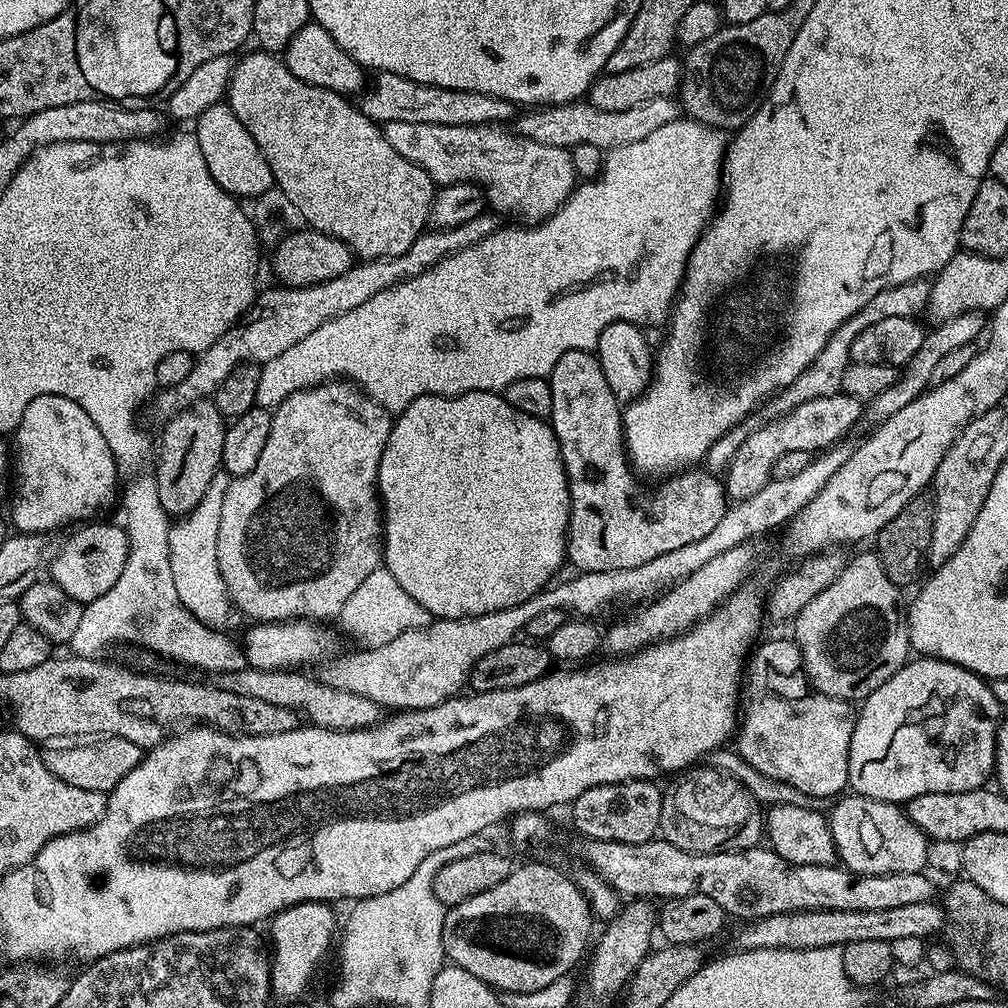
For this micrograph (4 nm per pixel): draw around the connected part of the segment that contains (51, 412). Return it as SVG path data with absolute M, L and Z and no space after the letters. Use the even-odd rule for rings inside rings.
M58 394L34 398L22 414L14 439L10 524L17 533L49 534L63 524L75 525L79 516L95 517L92 515L117 495L116 460L106 438L102 438L102 430L94 426L90 414L78 402Z

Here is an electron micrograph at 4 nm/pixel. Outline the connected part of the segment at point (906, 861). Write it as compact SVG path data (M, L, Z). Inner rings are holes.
M855 794L841 795L833 804L836 805L832 812L827 813L828 829L834 838L839 863L849 872L885 876L919 872L927 865L930 841L914 822L910 822L901 805Z

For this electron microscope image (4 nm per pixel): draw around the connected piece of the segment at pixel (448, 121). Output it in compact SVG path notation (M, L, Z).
M376 72L373 77L366 91L359 97L361 100L358 100L358 107L362 114L366 114L381 126L389 124L392 120L394 122L426 122L438 126L466 126L467 124L500 126L511 121L518 112L517 105L510 103L509 100L494 98L490 94L430 86L389 72Z

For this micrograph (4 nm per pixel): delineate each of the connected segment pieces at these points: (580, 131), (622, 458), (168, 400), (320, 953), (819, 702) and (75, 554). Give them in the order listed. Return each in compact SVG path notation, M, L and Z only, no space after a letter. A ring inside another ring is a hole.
M663 96L650 98L650 102L642 102L642 106L630 106L630 110L598 110L587 102L573 102L525 112L528 112L525 116L520 114L515 117L514 131L517 136L530 142L542 142L542 146L558 146L569 150L579 144L611 150L618 146L630 146L630 142L647 138L653 130L666 126L666 122L674 122L678 118L678 104L675 99Z
M570 350L566 354L562 354L562 358L558 358L558 362L554 366L552 375L547 377L547 381L554 394L554 410L550 417L550 423L554 434L558 438L558 446L560 447L562 462L564 463L564 473L568 476L568 489L570 490L570 498L572 499L572 513L568 519L568 538L566 541L566 560L569 565L573 564L576 570L580 572L608 572L611 568L637 568L654 558L658 558L662 554L670 554L674 550L678 550L678 546L690 546L690 542L694 542L698 535L696 520L715 522L724 517L725 512L730 507L725 485L722 483L719 475L713 474L703 467L700 469L700 466L692 466L683 472L669 475L661 483L665 484L661 486L660 492L643 492L640 489L640 484L636 481L638 479L637 473L628 459L628 449L624 446L622 405L620 401L614 398L614 390L610 390L610 382L606 382L606 374L602 374L602 366L595 351L583 352L582 350Z
M491 215L470 218L470 222L464 223L463 226L425 230L416 239L414 246L406 250L406 254L353 263L352 268L346 270L346 274L338 274L338 278L330 278L321 284L311 284L305 288L275 286L276 288L268 288L265 292L263 289L252 307L232 325L232 328L226 330L226 334L222 334L222 338L218 338L214 346L195 357L186 382L182 382L177 388L163 389L155 397L156 408L161 412L161 417L173 416L175 412L189 408L198 400L211 397L220 389L222 382L226 382L230 370L234 370L240 364L263 366L270 358L278 358L282 350L290 350L290 346L302 342L302 338L318 330L322 322L330 322L330 318L338 318L338 314L354 310L354 306L360 306L367 299L374 298L374 294L430 270L430 266L442 262L442 258L482 242L482 238L495 232L498 227L498 221L495 220L497 217Z
M308 900L304 904L290 906L285 912L271 917L270 944L274 949L274 959L271 961L272 991L277 997L280 995L282 1001L295 1001L303 997L303 992L307 990L308 983L316 972L316 963L327 954L331 944L333 947L334 937L338 932L338 920L336 924L336 916L332 913L332 908L331 903ZM332 935L334 935L333 940Z
M795 639L768 640L751 653L742 681L742 699L738 727L734 733L734 751L754 770L789 783L810 798L836 798L848 788L850 738L854 734L856 712L847 700L839 700L816 691L804 675L804 663Z
M96 522L85 523L88 524L85 528L77 527L77 532L57 550L56 557L54 552L50 560L52 583L62 586L62 590L66 590L70 598L82 605L94 602L94 598L102 598L102 594L106 594L106 590L110 590L110 586L118 582L128 557L128 536L119 523L92 523Z

